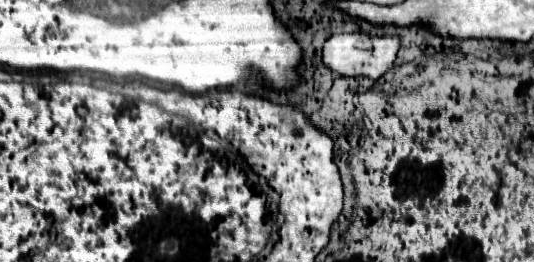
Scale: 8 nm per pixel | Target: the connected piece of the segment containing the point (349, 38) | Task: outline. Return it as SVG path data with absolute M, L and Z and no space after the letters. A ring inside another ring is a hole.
M364 33L354 35L332 35L322 49L324 65L340 77L368 77L372 81L380 79L394 63L398 53L398 37L372 37Z

